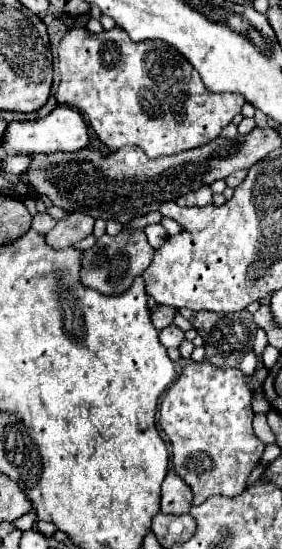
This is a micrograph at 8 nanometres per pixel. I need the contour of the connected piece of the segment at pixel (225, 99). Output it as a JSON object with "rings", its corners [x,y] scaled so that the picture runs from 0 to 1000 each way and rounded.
{"rings":[[[301,51],[245,55],[209,80],[209,131],[216,149],[195,179],[209,175],[216,193],[273,197],[316,219],[358,262],[387,273],[493,266],[528,288],[606,284],[762,255],[869,189],[862,175],[741,168],[691,124],[635,95],[599,87],[599,80],[550,73],[465,77],[450,58],[429,51],[401,51],[387,58],[365,55],[358,62],[323,62]]]}

